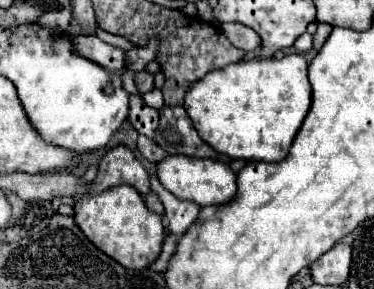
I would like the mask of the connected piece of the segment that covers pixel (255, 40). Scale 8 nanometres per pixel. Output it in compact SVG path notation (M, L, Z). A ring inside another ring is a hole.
M239 22L221 24L221 30L225 32L225 36L229 38L229 42L231 42L235 48L241 48L241 50L245 50L245 52L253 52L255 48L261 46L259 36L257 36L251 28L247 28L247 26L239 24Z

